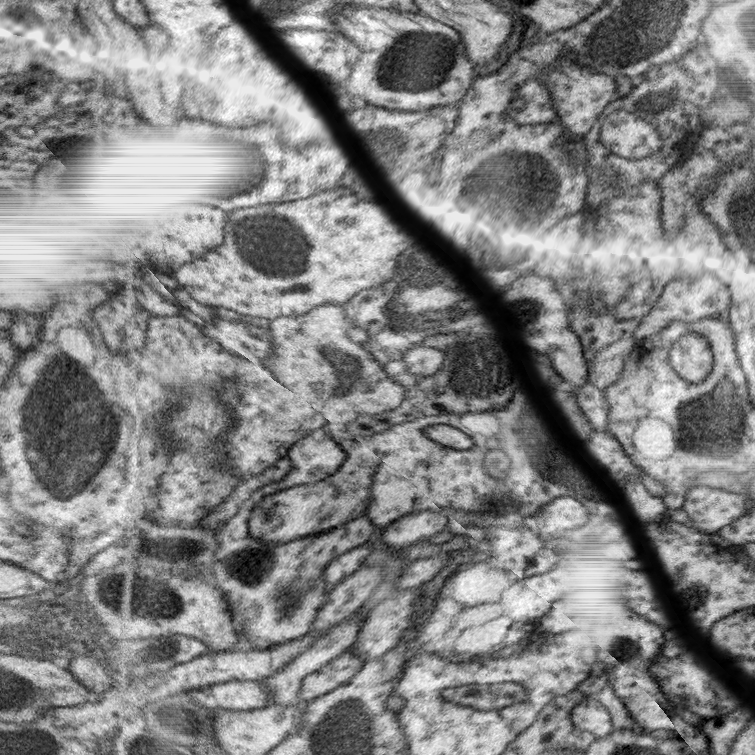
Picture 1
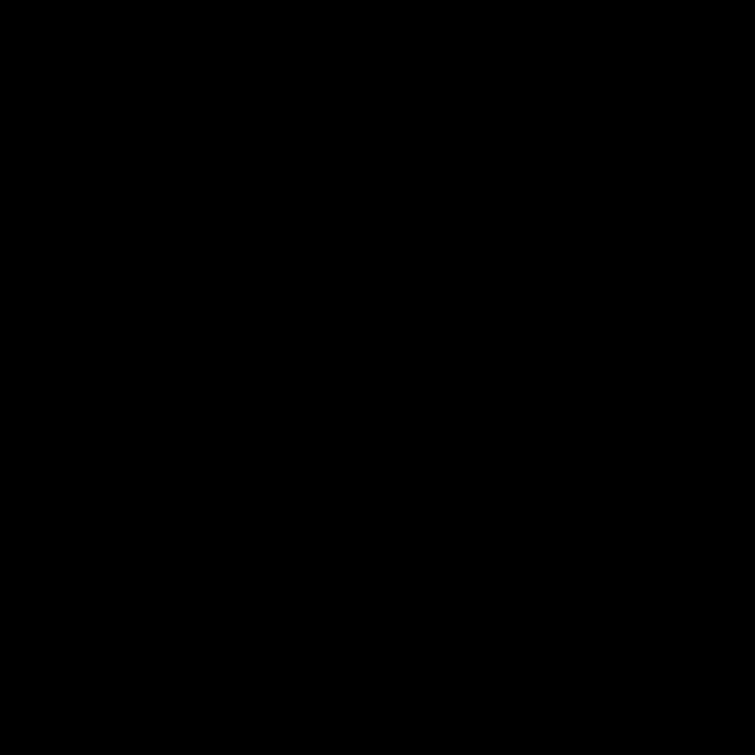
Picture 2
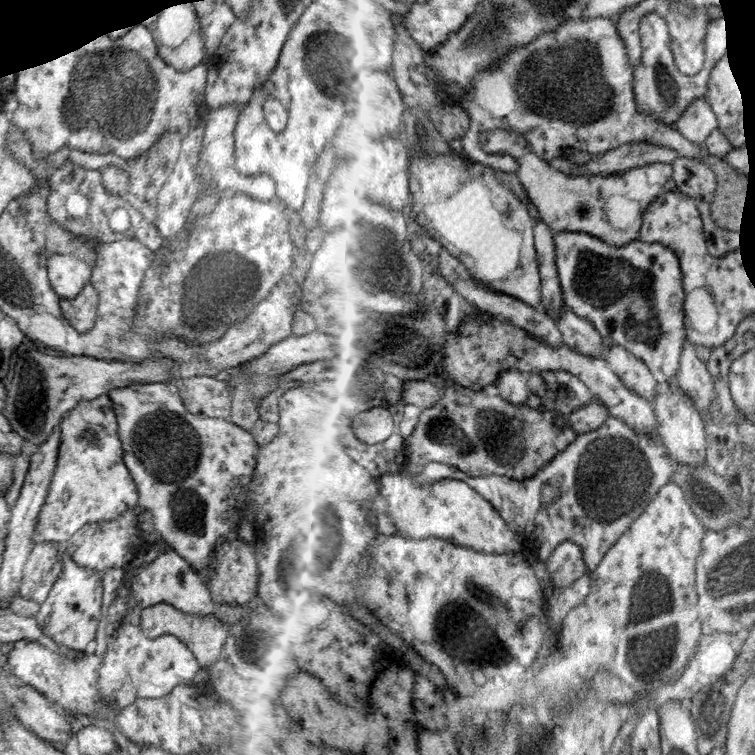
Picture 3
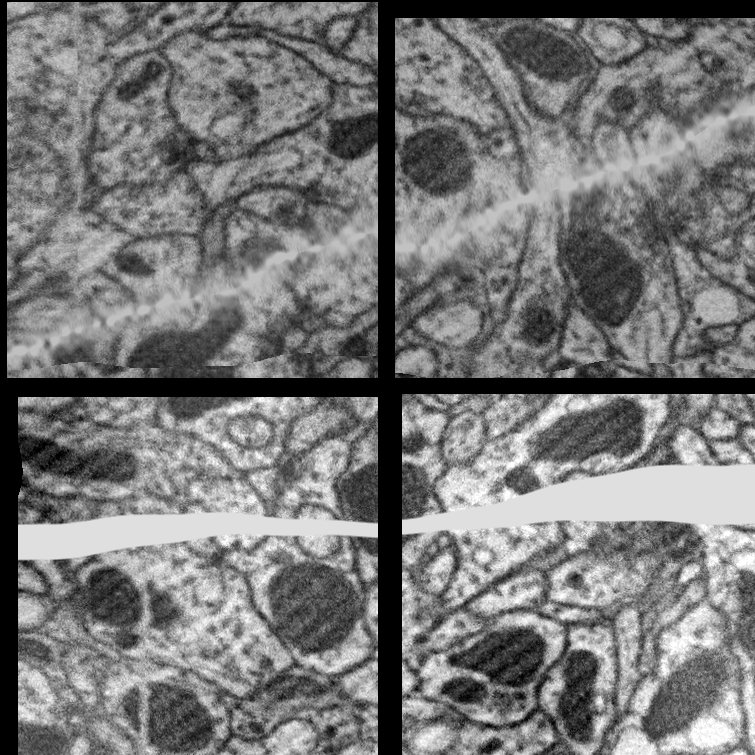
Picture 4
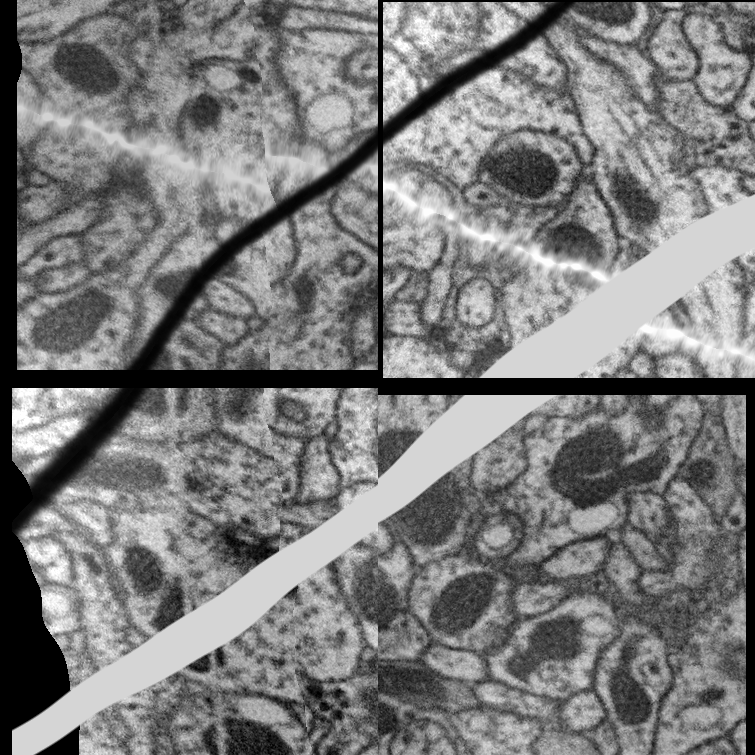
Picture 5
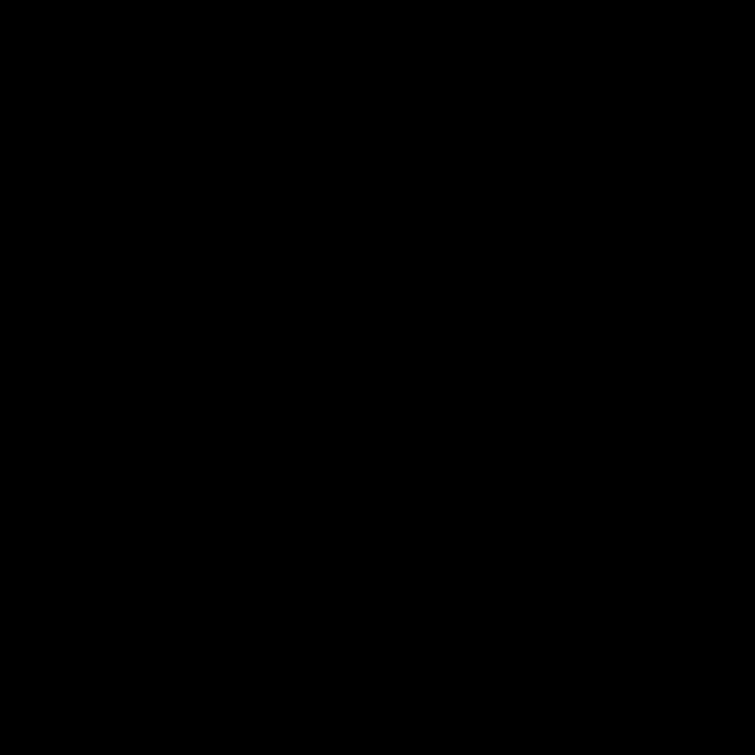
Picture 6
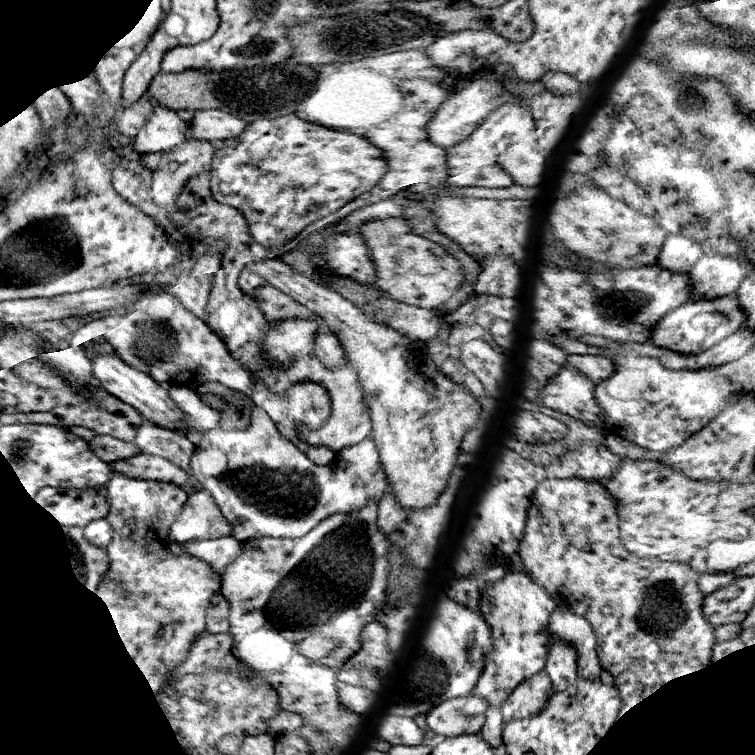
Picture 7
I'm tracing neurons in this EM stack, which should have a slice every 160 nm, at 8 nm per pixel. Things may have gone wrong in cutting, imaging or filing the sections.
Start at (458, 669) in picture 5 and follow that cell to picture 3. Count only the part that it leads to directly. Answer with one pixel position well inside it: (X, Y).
(679, 424)

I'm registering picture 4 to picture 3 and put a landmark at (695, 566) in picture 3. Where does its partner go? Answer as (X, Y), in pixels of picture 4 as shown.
(192, 666)

